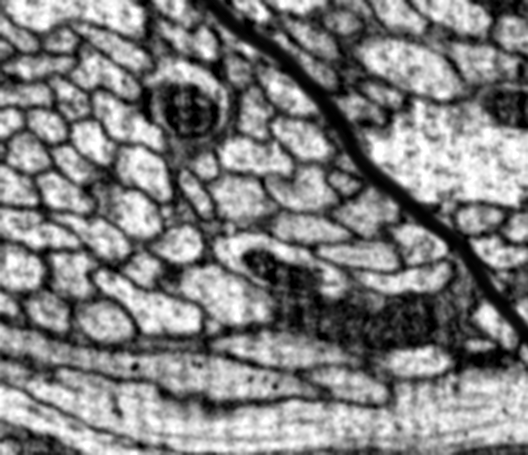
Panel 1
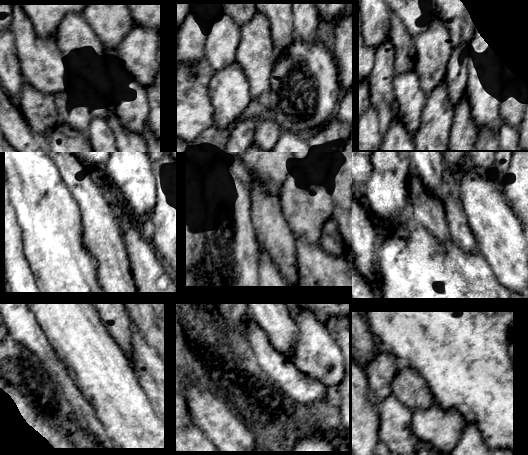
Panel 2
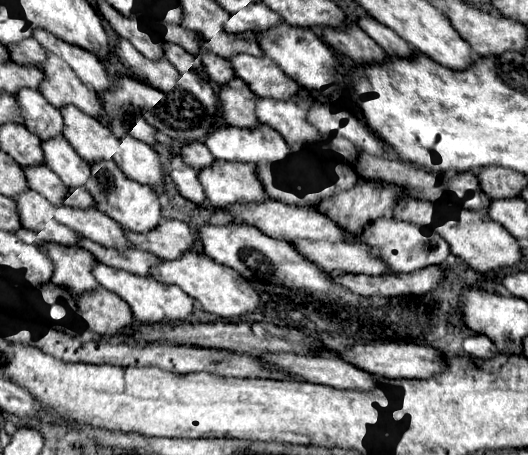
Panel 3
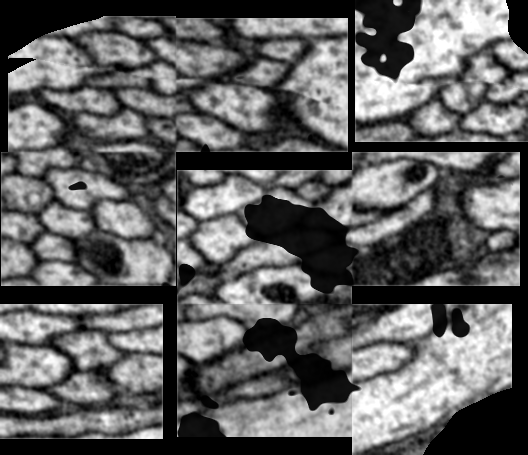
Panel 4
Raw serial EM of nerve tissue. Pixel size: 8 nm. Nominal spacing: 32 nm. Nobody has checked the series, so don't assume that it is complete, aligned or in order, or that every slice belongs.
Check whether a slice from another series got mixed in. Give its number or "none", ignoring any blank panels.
none

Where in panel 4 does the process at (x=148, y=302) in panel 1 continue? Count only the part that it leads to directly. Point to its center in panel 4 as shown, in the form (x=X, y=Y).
(x=204, y=342)

